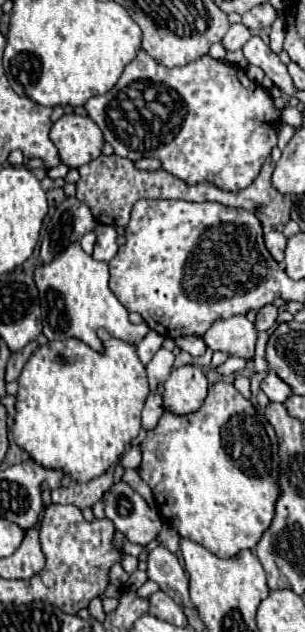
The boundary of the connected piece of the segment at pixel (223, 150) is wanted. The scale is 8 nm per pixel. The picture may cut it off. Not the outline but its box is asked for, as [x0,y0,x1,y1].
[86,51,280,191]

